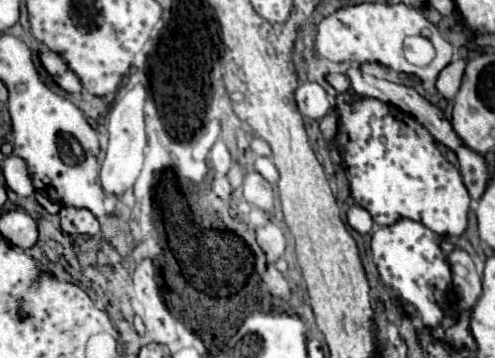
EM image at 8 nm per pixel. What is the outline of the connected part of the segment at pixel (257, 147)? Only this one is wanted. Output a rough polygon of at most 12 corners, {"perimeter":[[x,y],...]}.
{"perimeter":[[252,137],[254,155],[270,157],[270,145],[260,137]]}

